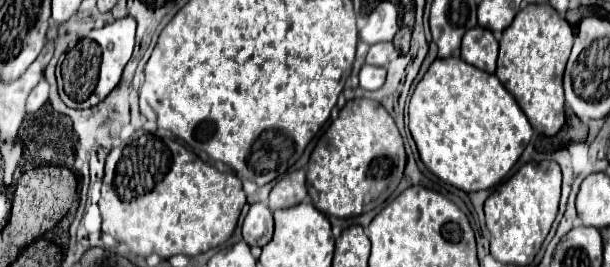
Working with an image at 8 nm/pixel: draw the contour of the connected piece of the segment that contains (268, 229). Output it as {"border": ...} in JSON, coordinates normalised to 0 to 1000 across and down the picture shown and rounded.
{"border":[[[434,760],[411,768],[398,828],[398,895],[408,925],[431,925],[448,880],[448,798]]]}

